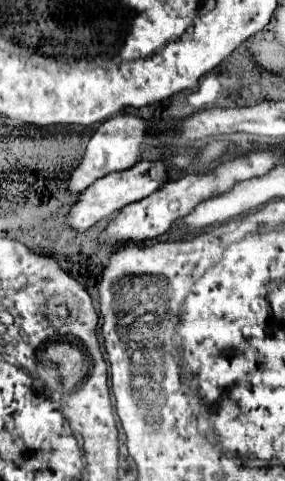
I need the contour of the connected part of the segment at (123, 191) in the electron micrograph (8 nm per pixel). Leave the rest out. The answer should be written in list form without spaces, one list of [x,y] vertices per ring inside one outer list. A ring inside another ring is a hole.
[[[142,161],[138,165],[134,165],[132,169],[126,171],[116,171],[116,173],[108,173],[106,177],[96,179],[88,189],[84,189],[76,203],[72,205],[70,213],[66,215],[66,225],[78,233],[88,231],[90,227],[94,227],[98,221],[114,215],[116,211],[120,211],[124,205],[140,201],[142,197],[148,197],[150,193],[154,193],[164,181],[166,181],[168,173],[166,173],[166,165],[162,161],[150,163],[150,161]]]

